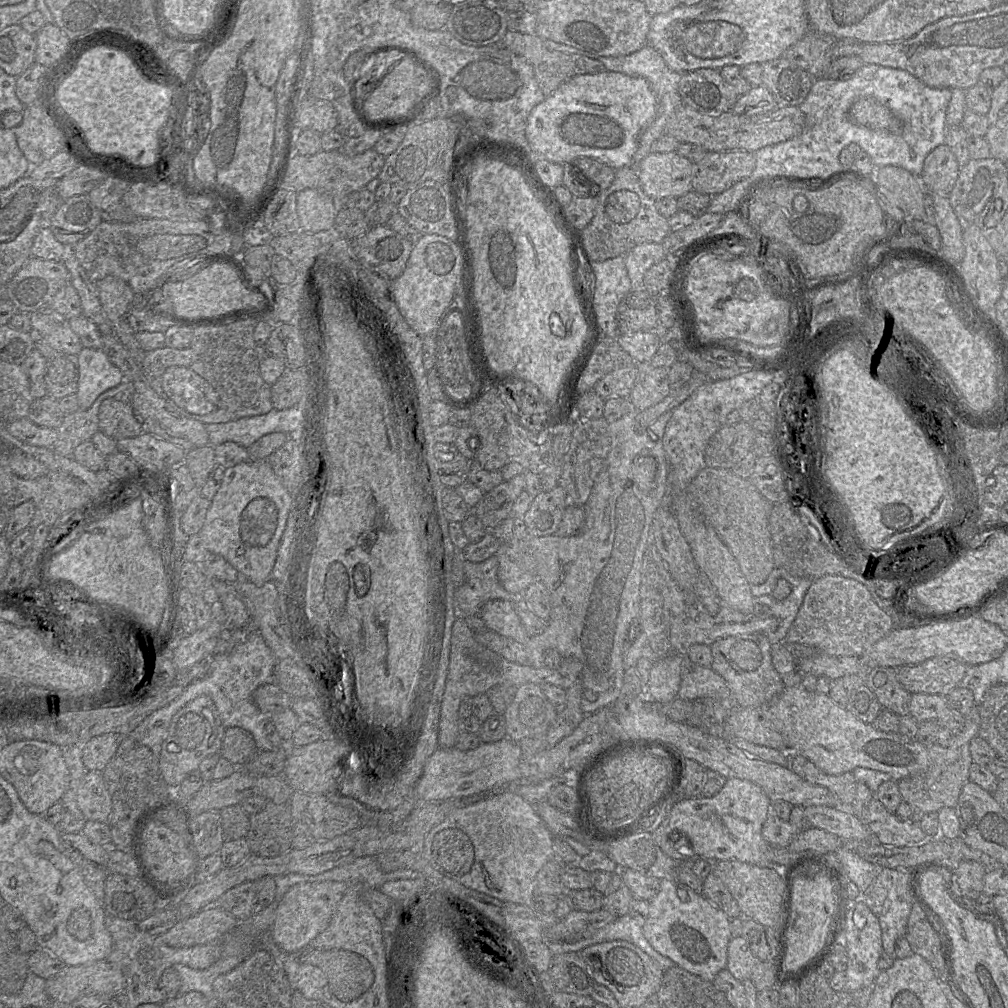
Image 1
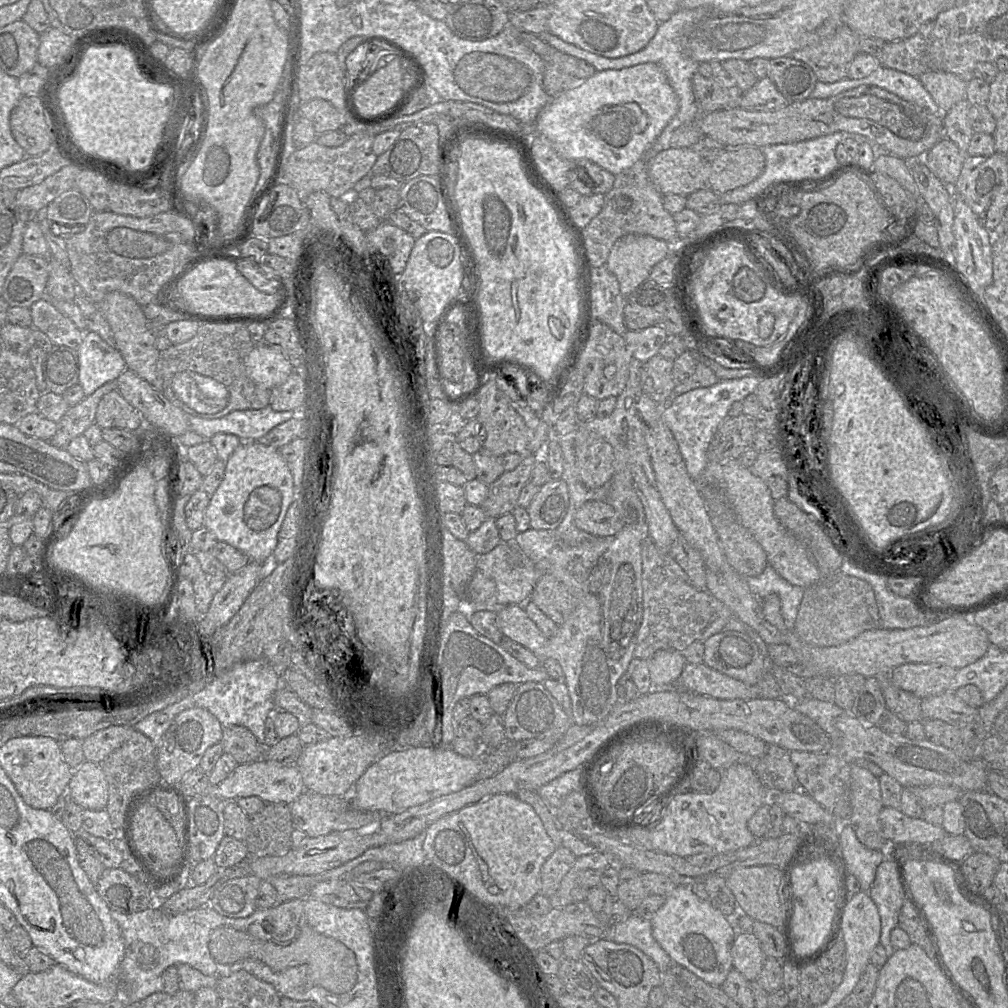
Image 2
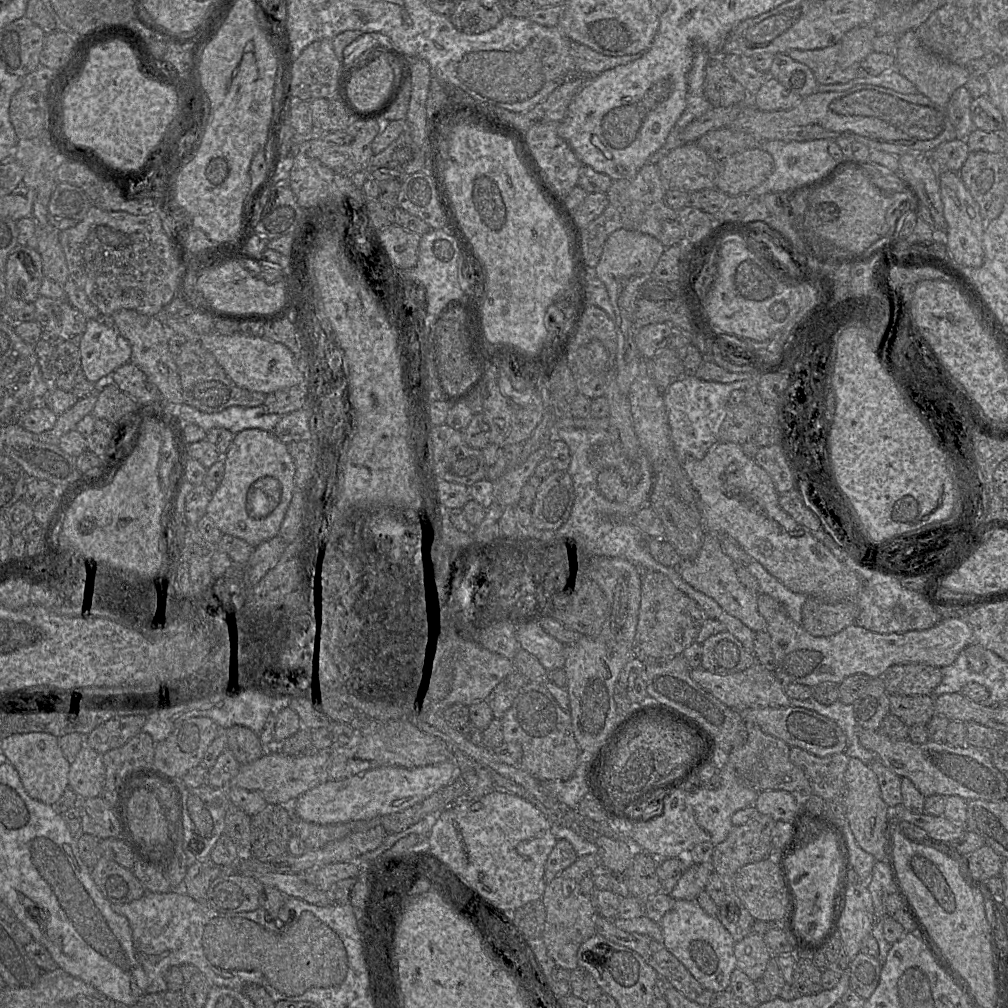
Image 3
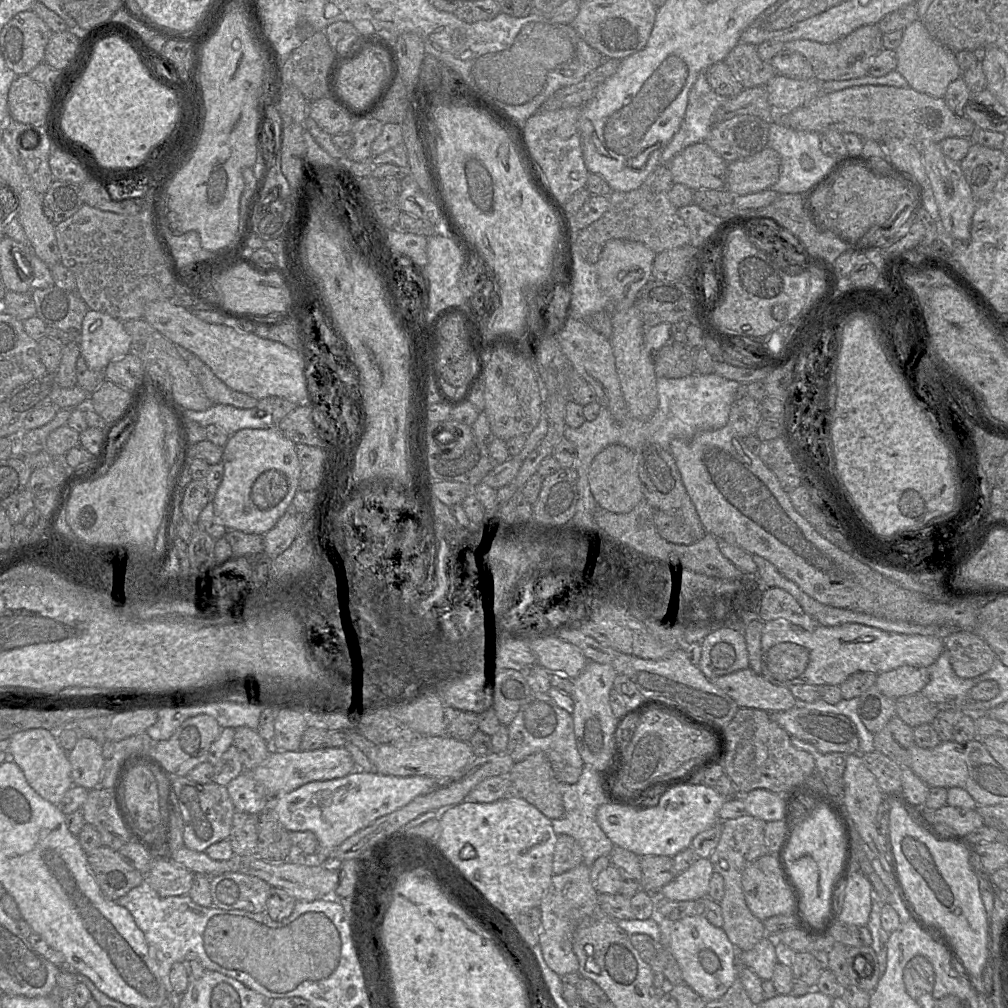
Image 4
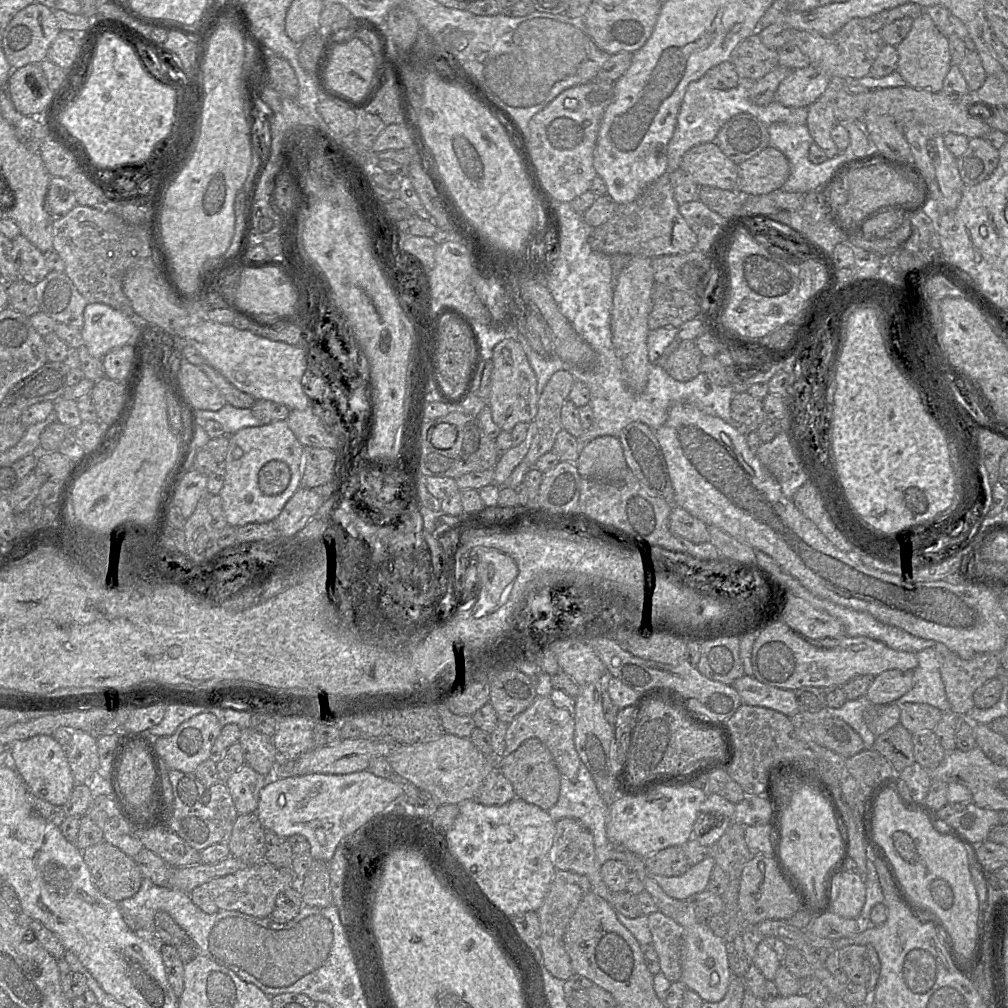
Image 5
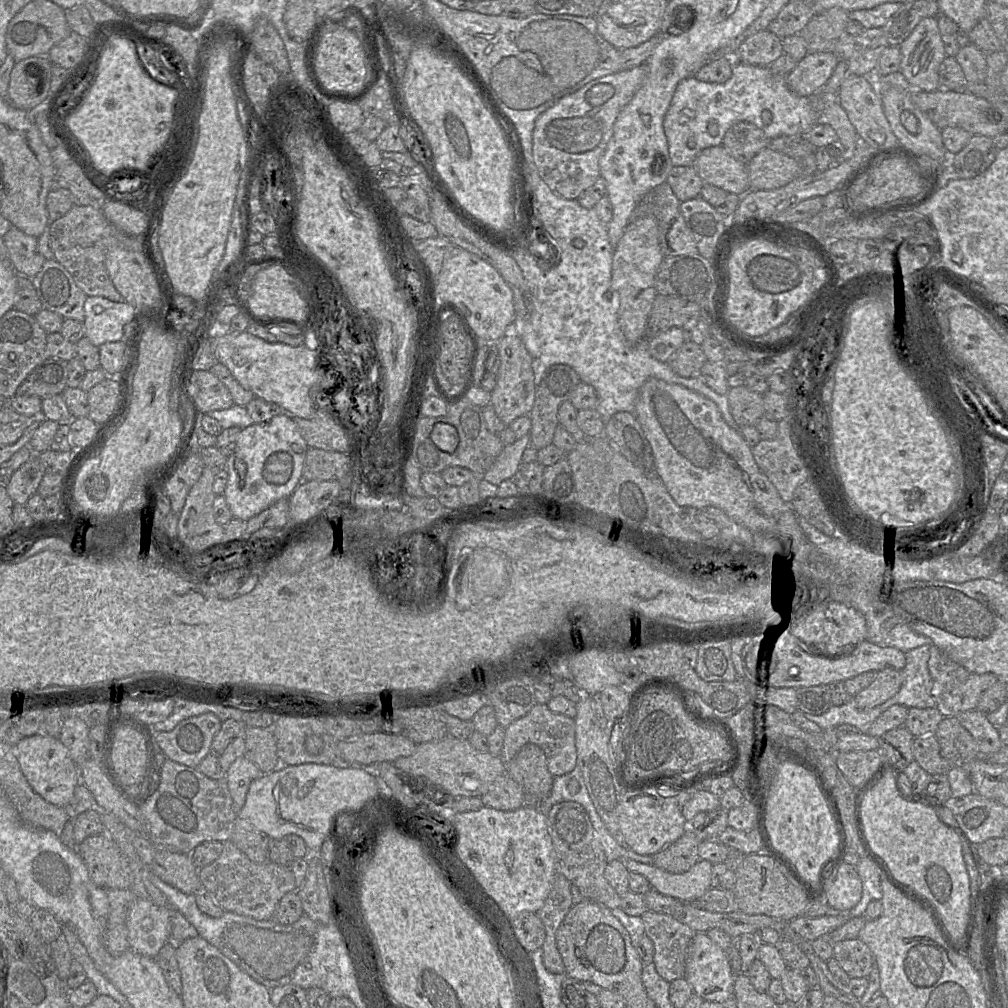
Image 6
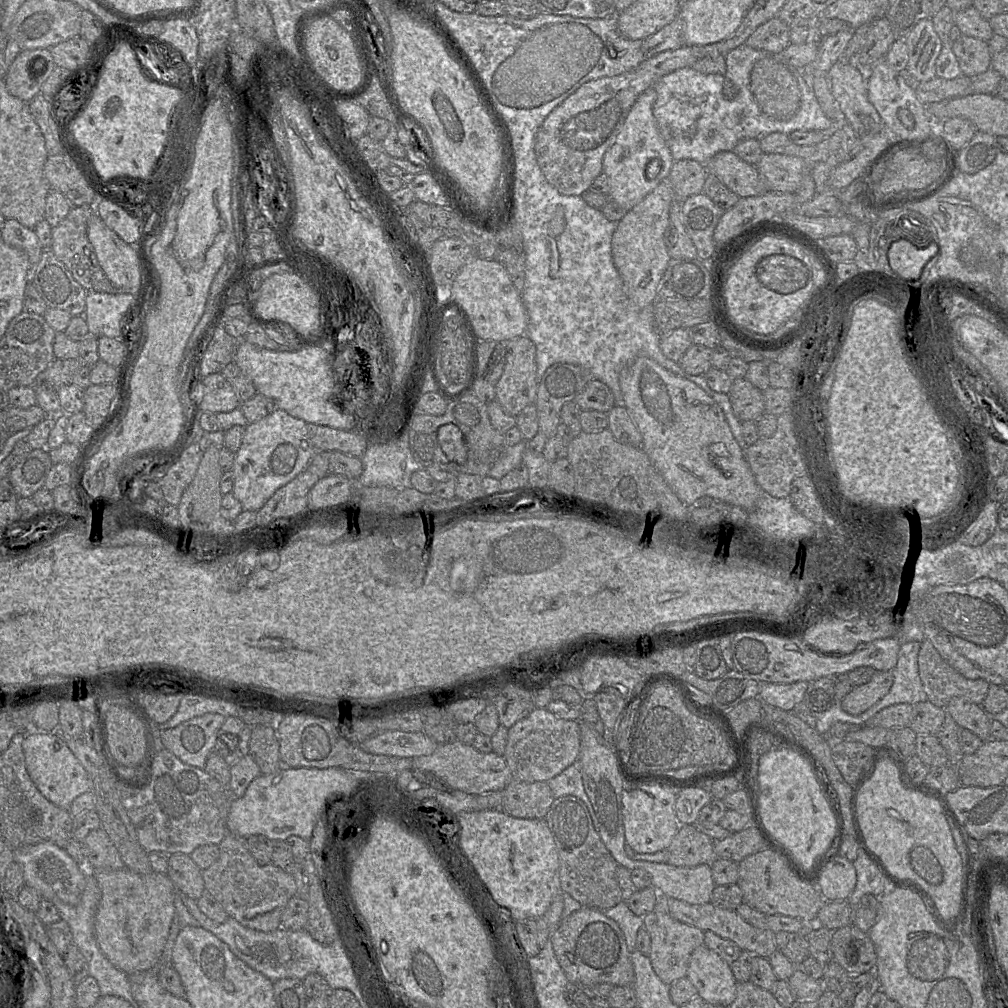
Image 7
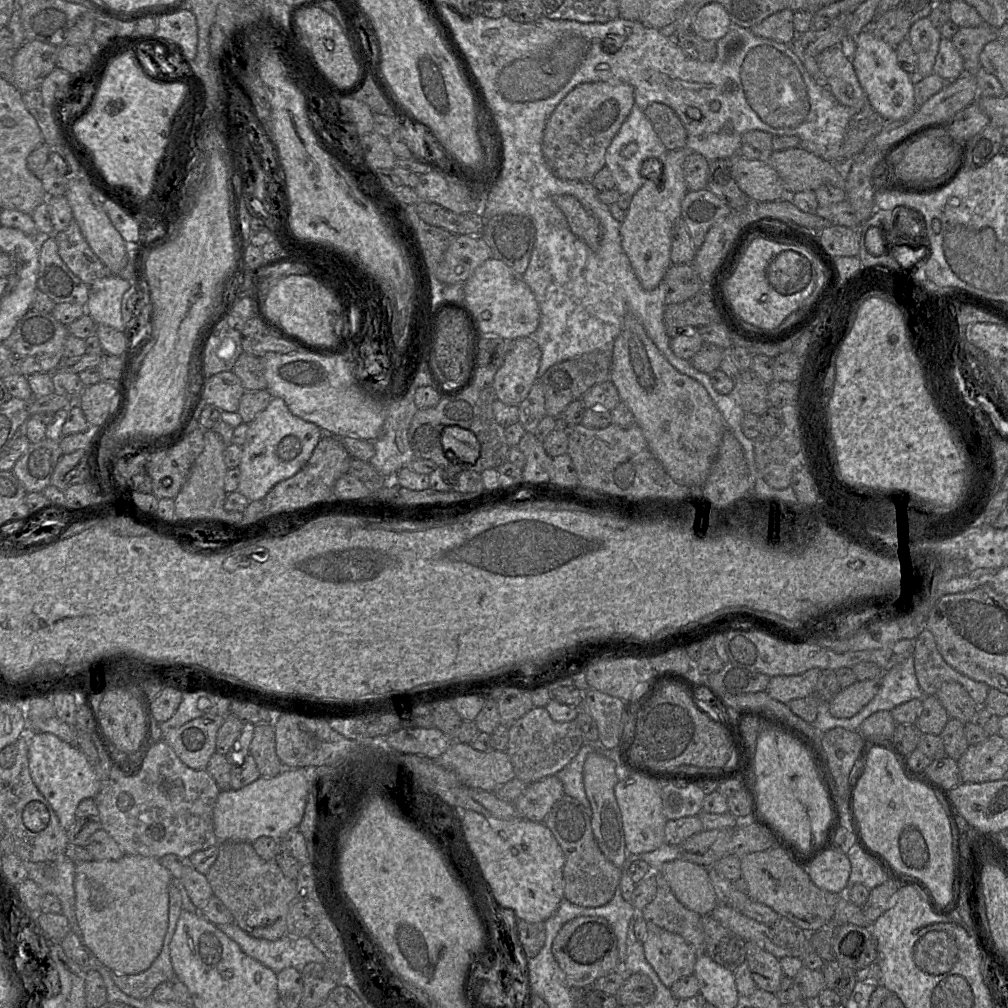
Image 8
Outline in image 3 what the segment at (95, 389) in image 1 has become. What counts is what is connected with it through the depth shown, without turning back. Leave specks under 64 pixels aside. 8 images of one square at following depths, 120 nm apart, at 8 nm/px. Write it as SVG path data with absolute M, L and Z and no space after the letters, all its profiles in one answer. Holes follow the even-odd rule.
M87 319L78 346L81 369L97 389L118 367L130 361L129 342L106 319Z

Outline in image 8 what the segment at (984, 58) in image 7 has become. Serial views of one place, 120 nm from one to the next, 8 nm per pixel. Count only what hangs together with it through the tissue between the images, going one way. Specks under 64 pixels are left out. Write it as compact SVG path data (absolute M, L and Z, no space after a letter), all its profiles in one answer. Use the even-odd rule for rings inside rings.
M985 22L977 27L960 27L951 41L963 59L965 74L975 75L981 68L980 54L984 46L998 39L997 28Z

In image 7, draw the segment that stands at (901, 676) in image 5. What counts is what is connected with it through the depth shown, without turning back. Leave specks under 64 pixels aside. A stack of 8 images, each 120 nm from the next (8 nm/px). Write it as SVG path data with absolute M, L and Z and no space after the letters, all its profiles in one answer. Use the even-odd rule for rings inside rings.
M877 671L869 682L853 686L840 705L848 714L862 714L889 692L893 681L892 671Z

